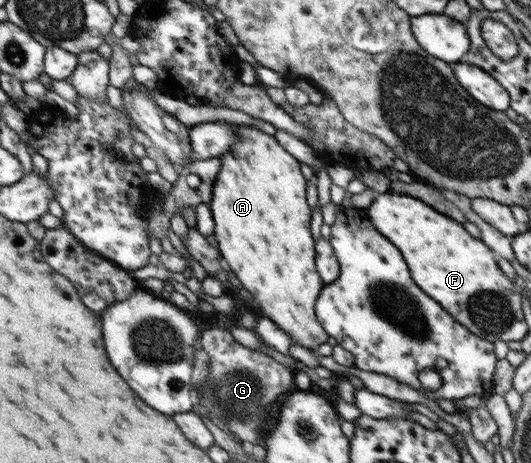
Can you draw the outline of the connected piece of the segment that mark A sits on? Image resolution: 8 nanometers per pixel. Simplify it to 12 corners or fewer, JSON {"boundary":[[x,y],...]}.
{"boundary":[[248,124],[208,205],[255,310],[316,351],[300,163]]}

